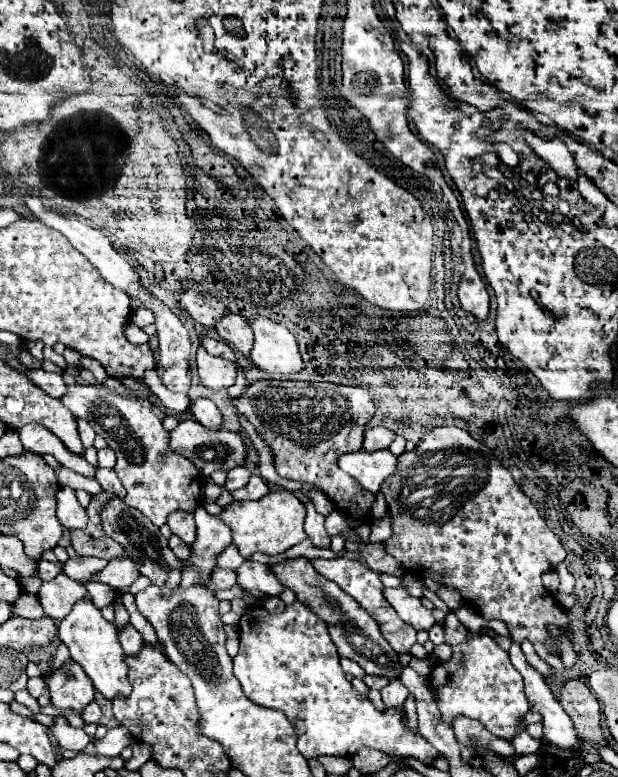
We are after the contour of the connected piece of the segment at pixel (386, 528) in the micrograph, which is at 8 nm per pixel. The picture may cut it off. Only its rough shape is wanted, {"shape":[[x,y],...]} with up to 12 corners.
{"shape":[[392,516],[373,521],[369,542],[384,542],[392,535]]}

